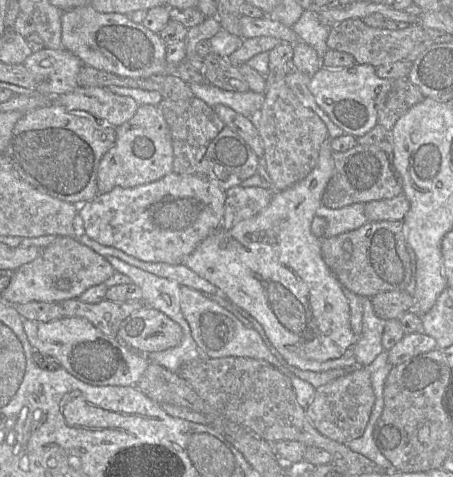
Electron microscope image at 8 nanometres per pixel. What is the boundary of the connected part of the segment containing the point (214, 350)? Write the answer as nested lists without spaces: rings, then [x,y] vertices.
[[[181,286],[180,291],[181,311],[191,328],[192,337],[202,356],[209,358],[249,357],[264,360],[291,380],[298,403],[304,409],[307,408],[316,388],[282,366],[264,344],[261,336],[255,329],[244,326],[233,313],[208,298],[202,292],[188,286]]]

